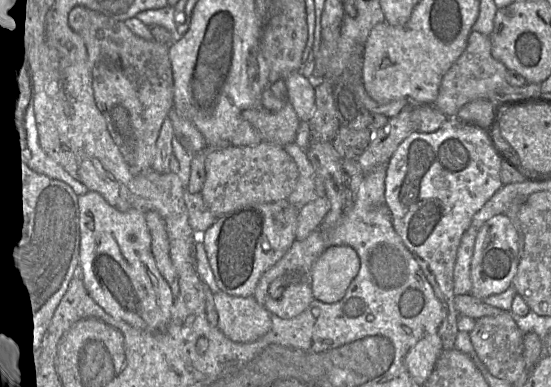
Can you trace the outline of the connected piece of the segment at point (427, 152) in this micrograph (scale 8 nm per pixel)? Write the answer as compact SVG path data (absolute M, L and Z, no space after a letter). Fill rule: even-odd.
M448 118L442 127L432 133L423 133L414 131L411 133L397 148L394 154L389 159L386 166L385 177L385 200L390 210L390 217L393 227L397 234L401 237L405 246L413 254L414 258L418 262L423 274L428 282L431 284L434 294L442 304L443 317L441 325L438 331L440 339L442 341L443 350L447 351L454 348L454 342L458 329L459 313L454 305L454 293L453 293L453 270L456 261L457 250L461 242L463 234L470 227L475 214L484 206L484 204L501 188L503 185L500 178L501 161L496 155L495 151L489 144L488 138L481 127L474 124L464 123L456 118Z

